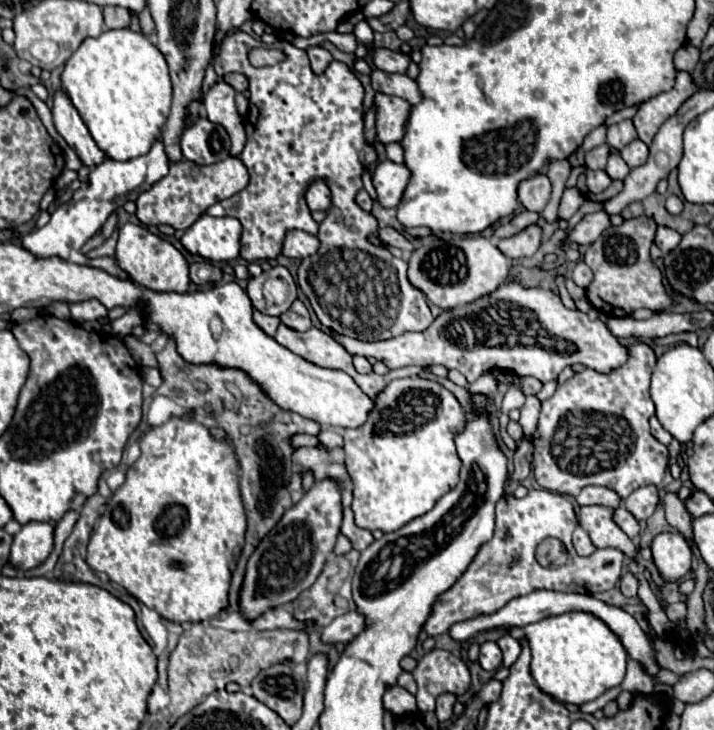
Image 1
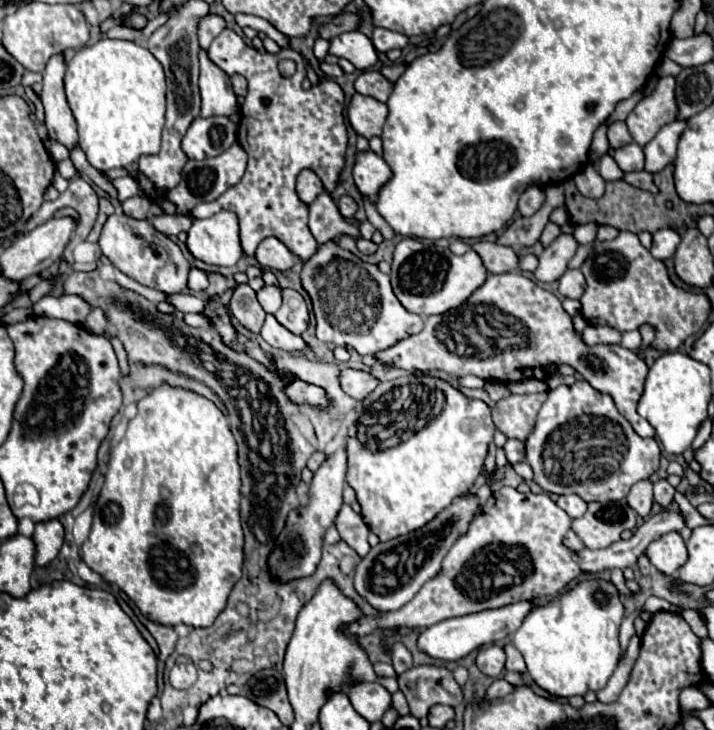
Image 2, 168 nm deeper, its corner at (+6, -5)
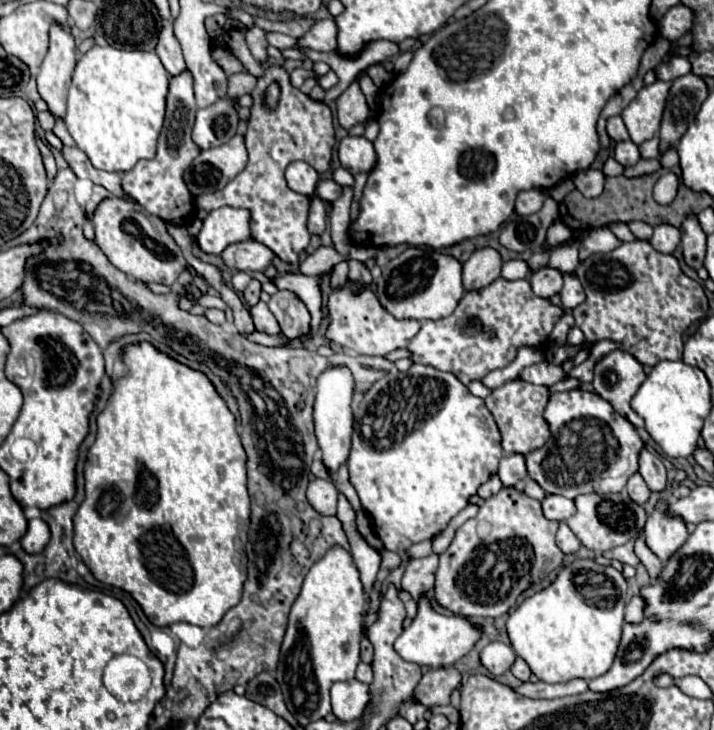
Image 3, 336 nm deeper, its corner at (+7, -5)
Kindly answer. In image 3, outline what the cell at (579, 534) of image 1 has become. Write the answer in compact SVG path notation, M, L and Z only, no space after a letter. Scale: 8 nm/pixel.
M561 522L559 530L557 530L557 546L565 554L575 554L579 550L579 546L581 546L579 540L577 540L577 536L571 532L571 528L565 522Z

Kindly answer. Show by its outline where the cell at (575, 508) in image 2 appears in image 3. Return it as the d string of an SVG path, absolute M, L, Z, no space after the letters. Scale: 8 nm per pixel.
M549 494L541 502L541 508L547 520L557 520L557 522L563 522L571 518L571 514L575 514L575 502L565 496L557 496L557 494Z

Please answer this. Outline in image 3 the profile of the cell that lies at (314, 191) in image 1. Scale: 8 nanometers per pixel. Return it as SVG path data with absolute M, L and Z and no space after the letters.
M291 162L285 170L285 180L291 190L305 196L313 196L315 186L319 182L319 174L307 162Z

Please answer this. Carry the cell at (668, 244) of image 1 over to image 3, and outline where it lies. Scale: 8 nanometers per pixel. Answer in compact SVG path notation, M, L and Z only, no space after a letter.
M659 224L659 226L655 226L655 232L649 242L651 242L651 246L655 246L655 250L659 250L663 254L673 254L681 242L681 232L679 232L679 228L675 228L671 224Z

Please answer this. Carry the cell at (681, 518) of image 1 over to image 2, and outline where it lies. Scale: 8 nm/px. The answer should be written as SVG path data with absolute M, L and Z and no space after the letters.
M658 480L654 484L654 500L662 506L662 508L668 508L672 502L674 502L674 488L666 482L666 480Z

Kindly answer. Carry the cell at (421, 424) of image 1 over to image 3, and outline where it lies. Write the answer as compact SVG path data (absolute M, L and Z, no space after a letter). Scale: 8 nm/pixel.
M413 364L407 372L399 372L399 370L389 370L381 380L377 380L363 396L363 400L359 402L357 410L355 410L355 426L353 426L353 446L351 446L351 454L347 460L349 466L349 480L353 484L353 488L357 490L363 508L371 514L373 518L373 526L377 536L383 540L387 550L395 550L395 552L405 552L411 544L415 542L423 542L423 540L433 540L437 538L445 526L449 524L449 520L463 510L469 504L469 498L473 494L477 494L477 488L487 482L495 472L497 472L497 464L503 456L503 448L501 448L501 434L499 428L491 416L491 412L487 410L485 402L477 396L473 396L467 386L463 386L453 374L449 372L441 372L435 370L431 366L423 366L423 364Z

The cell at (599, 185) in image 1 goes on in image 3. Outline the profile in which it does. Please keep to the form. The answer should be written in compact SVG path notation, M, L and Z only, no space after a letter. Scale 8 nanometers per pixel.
M587 168L587 170L579 170L573 174L573 184L577 186L577 190L585 196L585 198L597 198L603 192L603 184L605 184L605 176L601 170L595 168Z

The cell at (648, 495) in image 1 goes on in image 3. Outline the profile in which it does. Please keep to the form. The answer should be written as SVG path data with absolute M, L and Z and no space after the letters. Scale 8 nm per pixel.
M633 474L633 476L629 478L629 482L627 482L627 494L629 494L629 498L631 498L633 502L645 504L647 498L649 498L649 494L651 494L651 490L647 488L645 480L643 480L639 474Z

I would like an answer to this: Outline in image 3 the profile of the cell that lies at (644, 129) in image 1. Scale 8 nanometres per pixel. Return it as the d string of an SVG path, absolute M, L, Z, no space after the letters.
M653 82L643 86L623 110L623 122L635 144L641 144L657 134L669 86L669 82Z

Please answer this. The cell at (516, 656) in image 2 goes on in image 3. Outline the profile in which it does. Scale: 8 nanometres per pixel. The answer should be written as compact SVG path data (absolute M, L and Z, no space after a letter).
M517 656L517 660L515 660L515 664L511 666L511 672L515 674L515 678L519 678L519 680L523 680L523 682L527 682L529 676L531 676L531 668L529 668L527 662L525 662L523 658L519 658L519 656Z

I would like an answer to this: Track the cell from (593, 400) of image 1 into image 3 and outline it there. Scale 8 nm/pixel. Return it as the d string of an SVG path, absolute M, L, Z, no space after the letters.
M585 390L555 392L545 408L545 418L551 426L551 438L543 448L527 454L529 476L549 494L575 498L579 494L621 492L627 478L637 472L639 446L643 440L613 406L597 394Z

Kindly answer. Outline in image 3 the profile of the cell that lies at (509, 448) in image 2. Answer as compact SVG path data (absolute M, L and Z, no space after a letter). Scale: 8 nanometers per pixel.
M507 454L501 458L499 462L499 472L497 472L499 480L503 486L511 488L515 486L517 480L527 478L527 468L525 468L525 458L519 454Z

